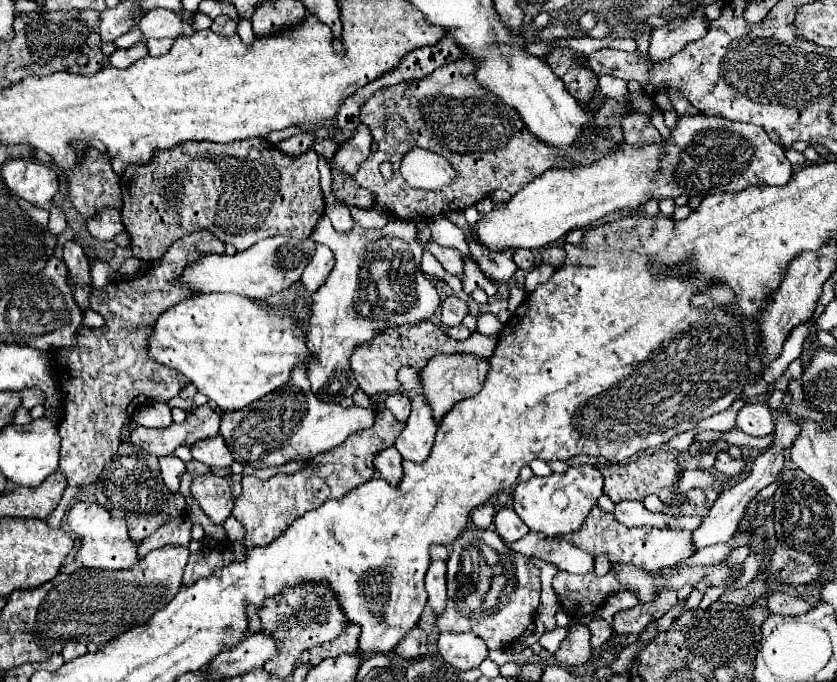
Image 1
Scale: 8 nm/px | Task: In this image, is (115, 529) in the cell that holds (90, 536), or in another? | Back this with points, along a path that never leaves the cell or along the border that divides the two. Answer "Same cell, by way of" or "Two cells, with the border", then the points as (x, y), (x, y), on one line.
Same cell, by way of (102, 530)

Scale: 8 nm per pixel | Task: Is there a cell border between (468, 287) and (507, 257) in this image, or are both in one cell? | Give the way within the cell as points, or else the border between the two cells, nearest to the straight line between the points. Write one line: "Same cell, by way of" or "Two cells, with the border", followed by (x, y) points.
Two cells, with the border (471, 258), (478, 264), (481, 272), (489, 280), (500, 284)

